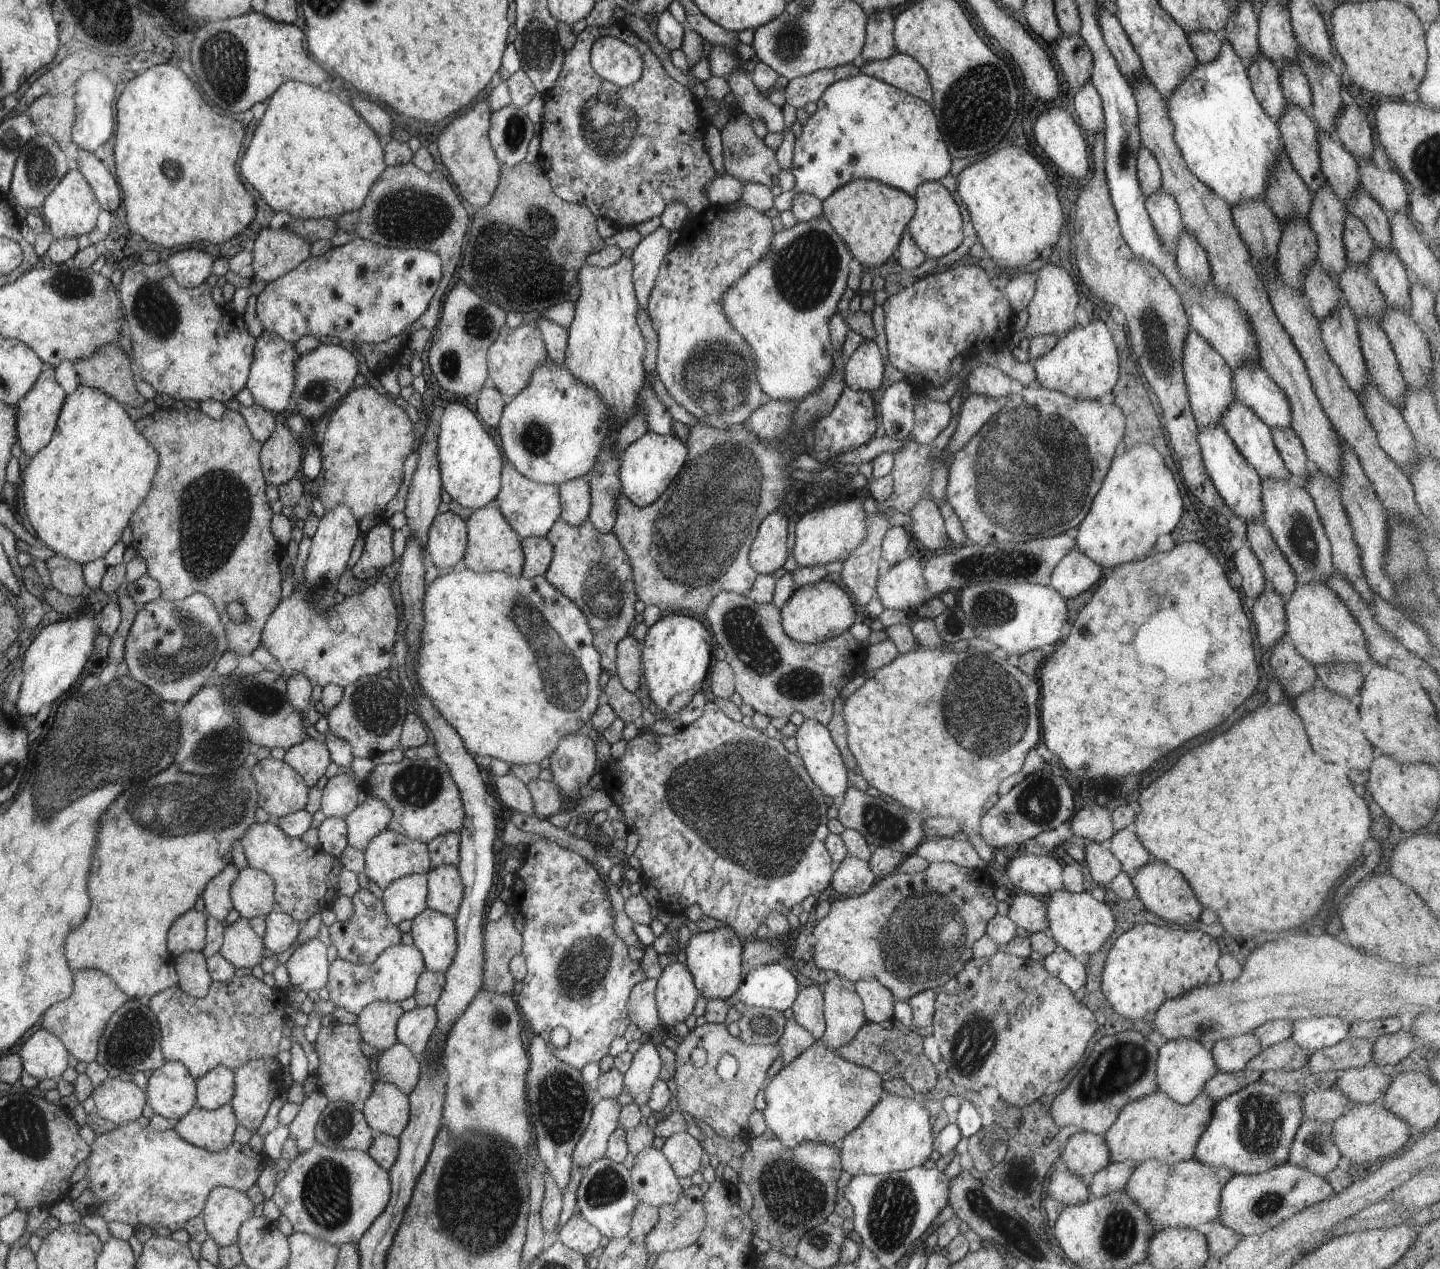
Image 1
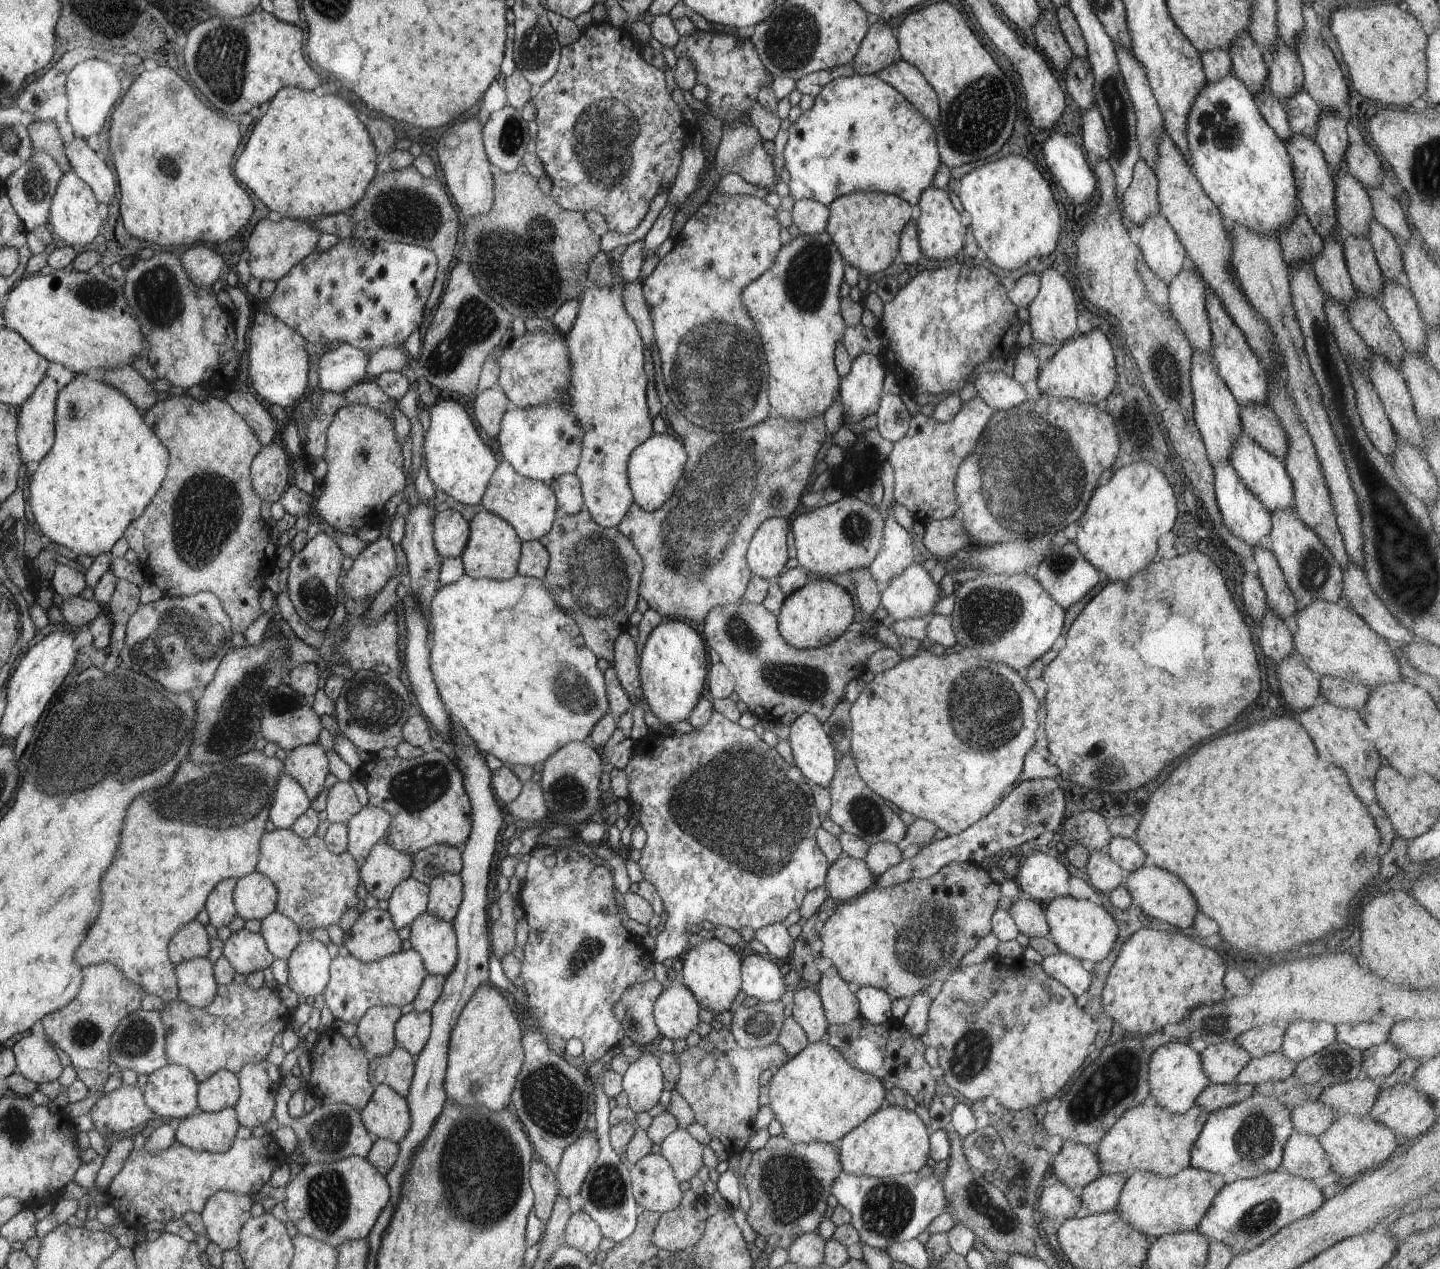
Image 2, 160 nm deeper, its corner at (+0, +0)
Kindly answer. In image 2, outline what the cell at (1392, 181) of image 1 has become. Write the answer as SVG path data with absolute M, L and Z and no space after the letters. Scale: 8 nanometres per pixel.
M1381 187L1366 190L1371 200L1373 218L1392 236L1395 236L1402 247L1406 245L1407 241L1413 237L1414 232L1402 211L1402 201L1399 196L1391 198Z

